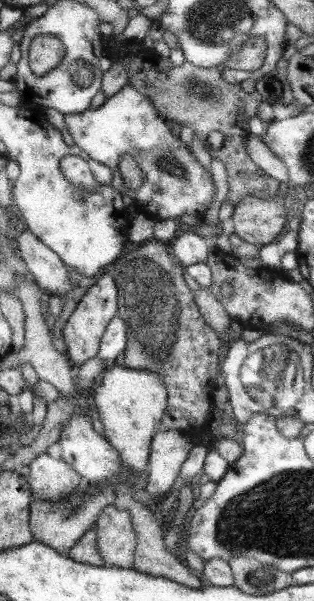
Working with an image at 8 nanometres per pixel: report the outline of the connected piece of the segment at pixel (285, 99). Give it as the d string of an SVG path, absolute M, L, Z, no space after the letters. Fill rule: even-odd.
M273 69L269 71L269 73L263 75L258 81L255 80L255 92L261 96L261 100L269 105L273 105L274 103L281 104L283 106L287 106L291 103L295 102L295 98L293 98L293 94L291 94L291 85L289 81L287 81L287 76L285 76L285 70L281 69Z

